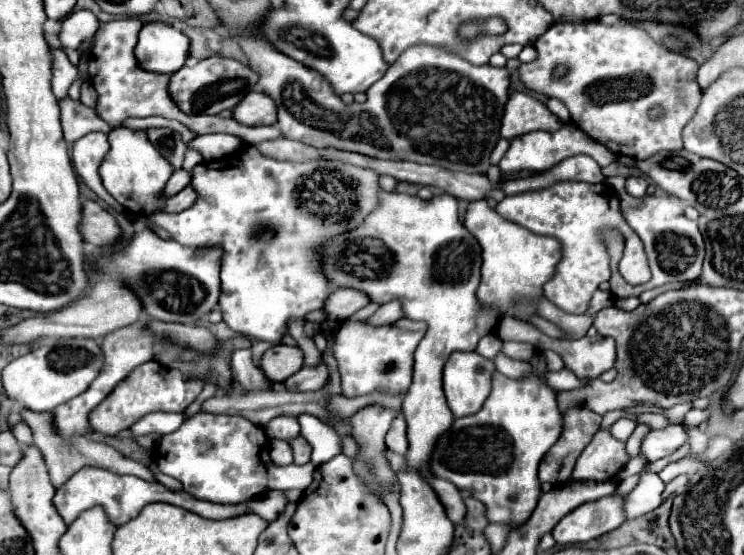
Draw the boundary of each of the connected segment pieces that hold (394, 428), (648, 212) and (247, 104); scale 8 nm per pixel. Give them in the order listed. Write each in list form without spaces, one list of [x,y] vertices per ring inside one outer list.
[[[399,415],[399,417],[393,421],[393,425],[391,425],[389,433],[387,433],[387,441],[385,441],[389,449],[393,449],[395,453],[401,453],[401,455],[405,455],[405,453],[407,453],[407,447],[409,447],[405,429],[407,429],[405,419],[403,419],[403,415]]]
[[[607,177],[605,179],[607,185],[611,185],[619,197],[621,213],[627,221],[627,225],[633,225],[633,231],[641,237],[641,241],[645,243],[645,251],[649,257],[649,265],[651,265],[651,273],[653,279],[645,285],[631,285],[627,283],[617,269],[617,263],[621,259],[621,245],[617,245],[615,235],[607,235],[609,239],[609,255],[611,255],[611,293],[615,297],[629,297],[635,295],[639,297],[643,291],[653,289],[653,287],[661,287],[665,283],[671,281],[695,281],[701,273],[701,263],[705,257],[705,245],[703,245],[703,237],[697,229],[697,221],[691,221],[683,215],[683,205],[679,203],[677,197],[631,197],[625,191],[625,177]]]
[[[249,93],[235,107],[235,119],[243,125],[273,125],[277,117],[277,107],[273,107],[273,99],[265,93]]]

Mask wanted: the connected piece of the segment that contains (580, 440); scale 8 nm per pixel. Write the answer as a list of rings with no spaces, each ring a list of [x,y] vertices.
[[[585,407],[569,409],[563,417],[563,431],[559,441],[545,453],[539,465],[539,481],[549,481],[553,485],[569,481],[577,457],[591,443],[599,427],[601,415]]]

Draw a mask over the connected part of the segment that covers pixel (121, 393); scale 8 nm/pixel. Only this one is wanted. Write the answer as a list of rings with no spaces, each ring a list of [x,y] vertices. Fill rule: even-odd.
[[[148,361],[139,365],[129,377],[125,377],[113,393],[89,415],[91,427],[103,435],[117,435],[123,429],[129,429],[135,421],[143,415],[153,411],[167,411],[167,413],[181,413],[185,411],[201,393],[203,381],[197,377],[185,377],[177,369],[167,369],[157,361]]]

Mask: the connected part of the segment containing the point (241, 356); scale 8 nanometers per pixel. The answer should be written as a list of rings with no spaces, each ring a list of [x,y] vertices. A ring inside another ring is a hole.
[[[235,349],[231,355],[231,371],[233,377],[247,389],[247,391],[269,391],[271,381],[261,375],[261,371],[251,361],[251,349]]]

